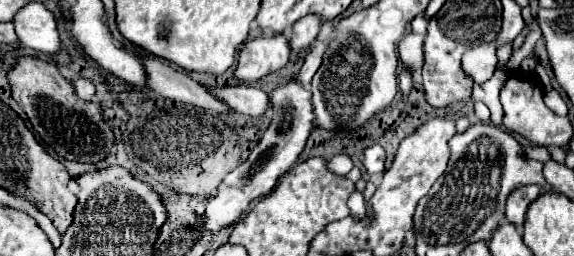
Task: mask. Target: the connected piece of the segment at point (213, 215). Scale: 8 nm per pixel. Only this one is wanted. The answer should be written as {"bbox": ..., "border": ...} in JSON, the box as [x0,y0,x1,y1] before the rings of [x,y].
{"bbox":[202,81,314,233],"border":[[[290,81],[288,85],[274,89],[270,95],[270,101],[272,101],[274,115],[272,115],[272,123],[266,129],[264,137],[254,147],[248,161],[240,163],[232,173],[226,175],[226,179],[218,185],[216,195],[210,197],[210,201],[206,205],[202,229],[210,231],[210,233],[218,233],[224,227],[234,225],[242,217],[244,209],[248,209],[248,205],[254,199],[258,199],[260,195],[262,197],[268,195],[272,191],[272,187],[276,185],[276,181],[280,179],[280,175],[284,175],[294,165],[294,161],[298,159],[298,155],[304,149],[304,143],[310,135],[312,121],[314,121],[310,91],[304,89],[298,81]]]}

